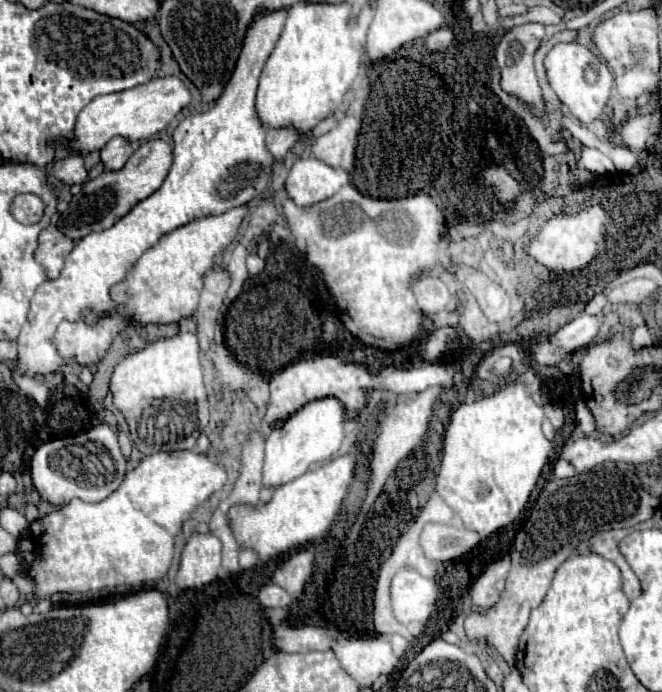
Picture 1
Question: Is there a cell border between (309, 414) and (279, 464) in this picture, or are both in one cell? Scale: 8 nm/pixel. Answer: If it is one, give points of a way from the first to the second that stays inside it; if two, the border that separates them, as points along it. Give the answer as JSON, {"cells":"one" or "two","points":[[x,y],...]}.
{"cells":"one","points":[[295,440]]}

